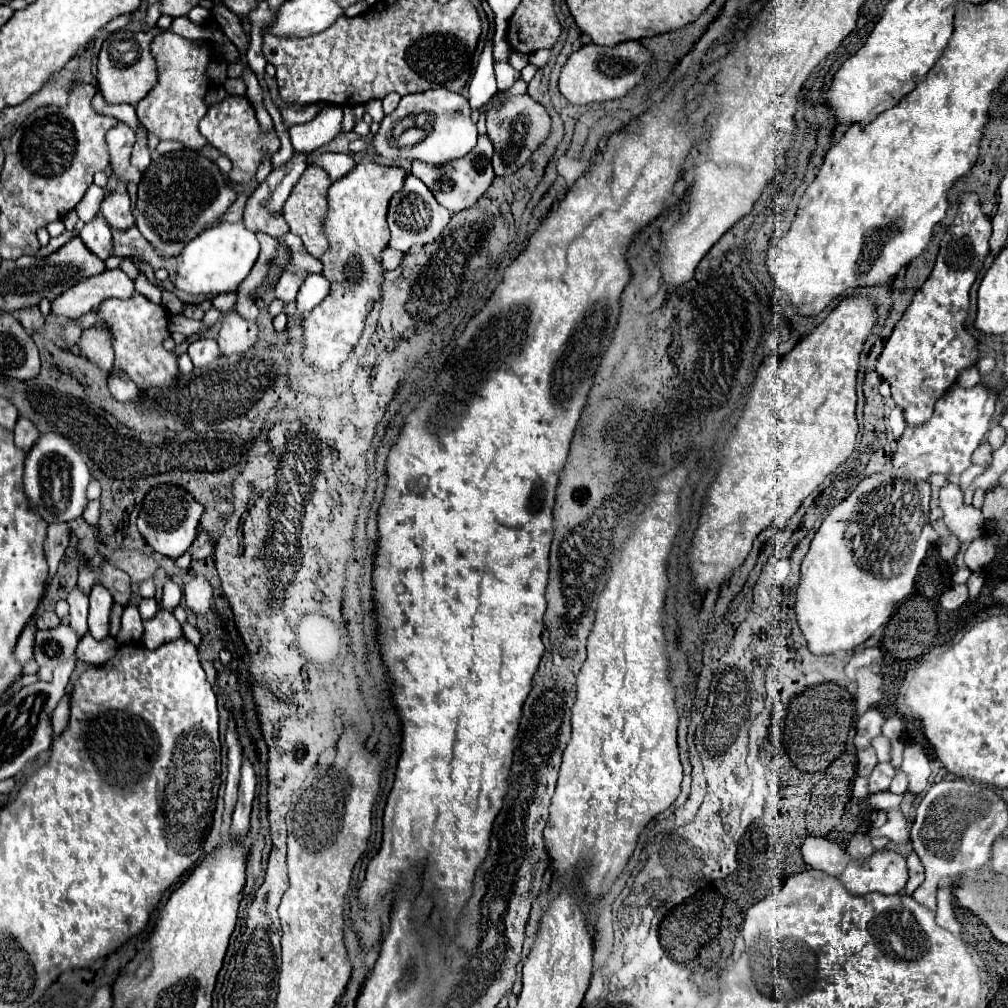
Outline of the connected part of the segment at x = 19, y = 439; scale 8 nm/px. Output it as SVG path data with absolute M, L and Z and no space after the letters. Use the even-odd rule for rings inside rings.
M21 416L21 418L17 420L17 424L15 424L15 442L17 442L17 446L29 452L29 448L33 446L33 442L35 442L37 438L39 438L37 426L35 426L29 418L23 418L23 416Z

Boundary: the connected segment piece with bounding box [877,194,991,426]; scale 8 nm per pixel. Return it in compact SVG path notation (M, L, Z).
M963 194L959 198L959 212L941 240L931 276L917 290L877 358L877 372L889 382L891 396L903 410L909 426L925 424L933 414L935 402L957 382L963 370L979 360L979 342L967 332L965 322L969 316L969 290L989 254L989 238L991 220L981 212L979 198Z

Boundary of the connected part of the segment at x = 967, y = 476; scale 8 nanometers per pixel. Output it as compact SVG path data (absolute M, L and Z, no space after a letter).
M971 466L969 470L965 470L965 472L961 474L961 478L959 478L959 486L961 486L961 490L965 492L981 472L983 472L983 468L981 468L981 466Z

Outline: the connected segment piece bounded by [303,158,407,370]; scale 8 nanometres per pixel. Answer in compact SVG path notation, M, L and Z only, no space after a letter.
M365 158L329 188L329 214L325 228L331 248L325 256L321 256L321 262L325 266L323 274L331 282L331 292L303 320L305 362L323 370L337 370L357 344L363 332L365 316L381 298L383 268L379 260L389 242L389 228L385 220L387 204L391 196L403 188L405 178L407 172L401 166L383 166Z

